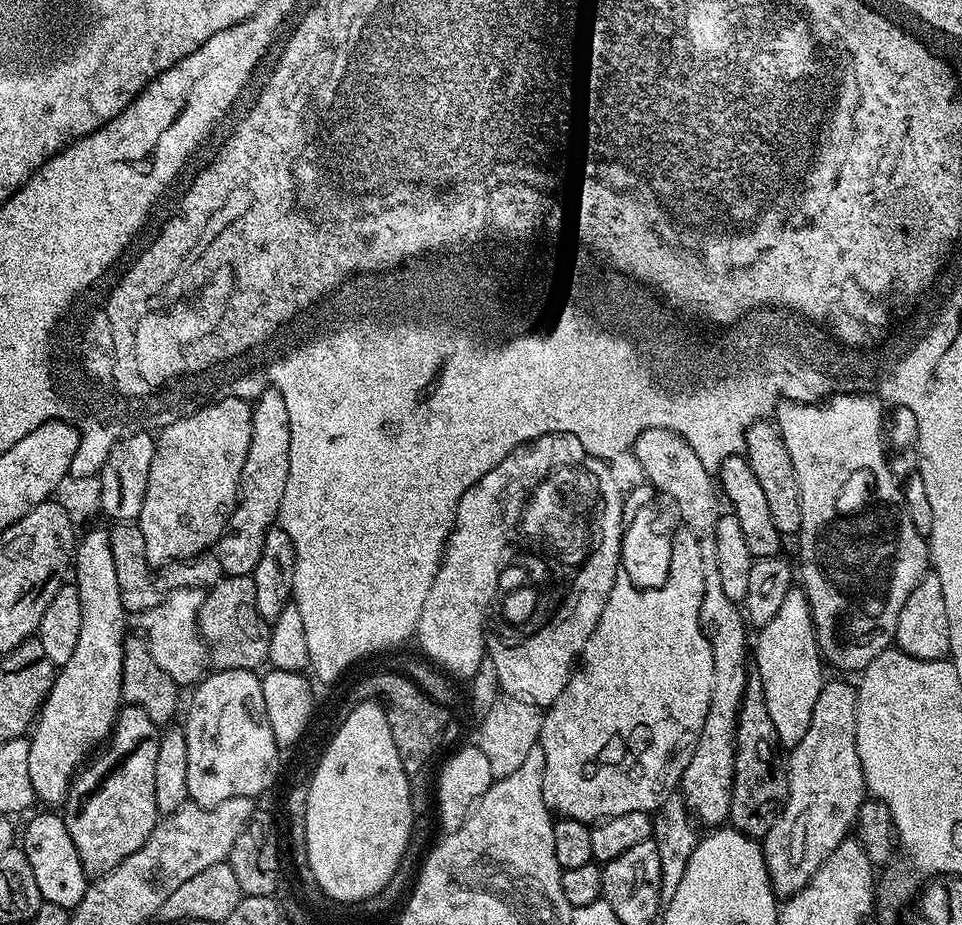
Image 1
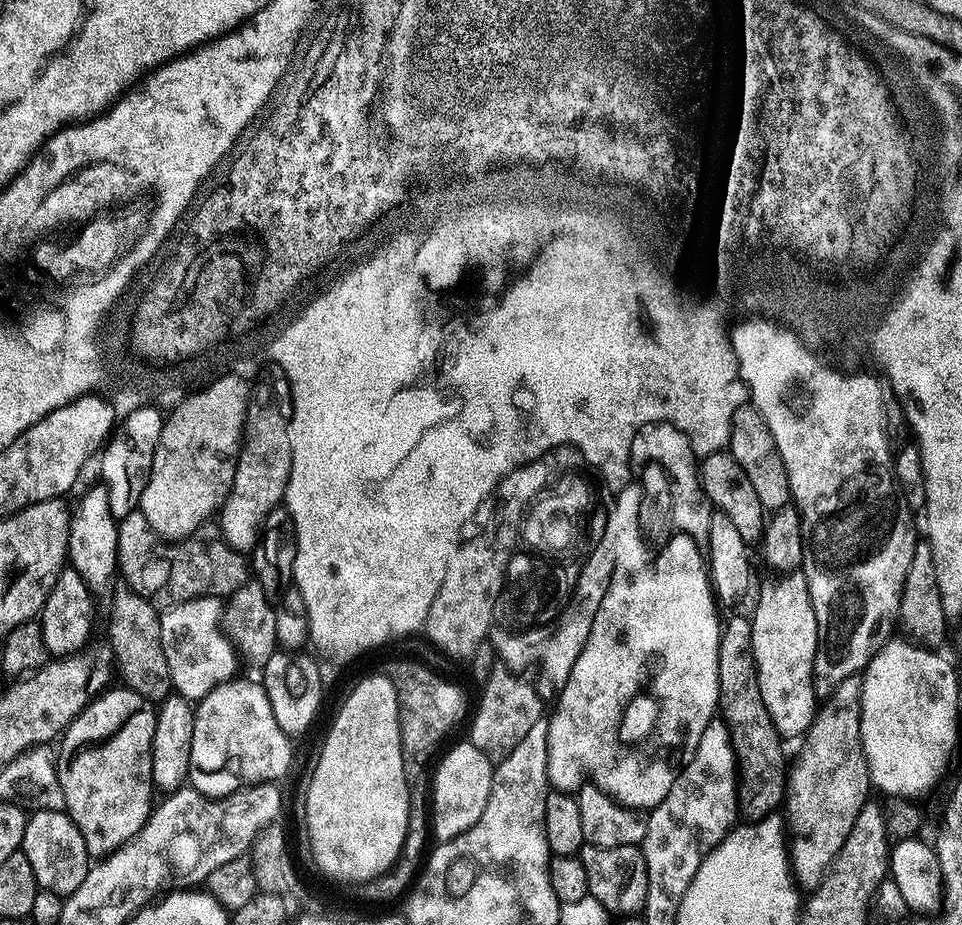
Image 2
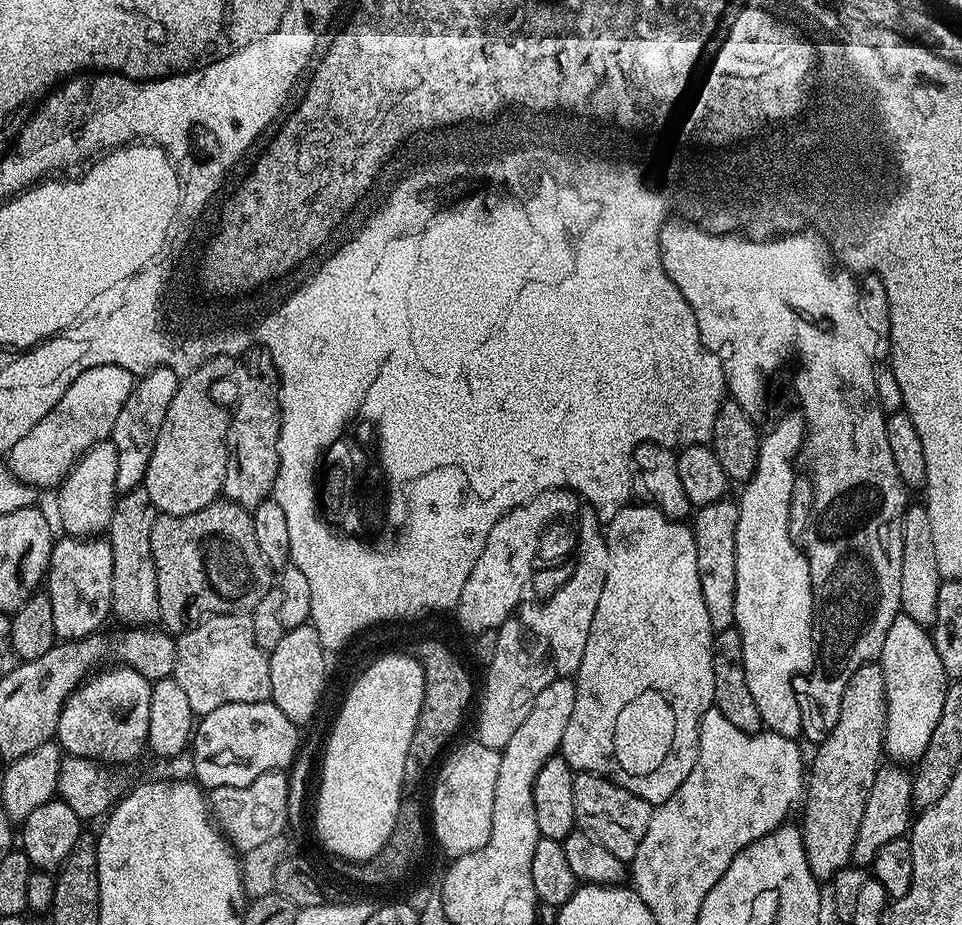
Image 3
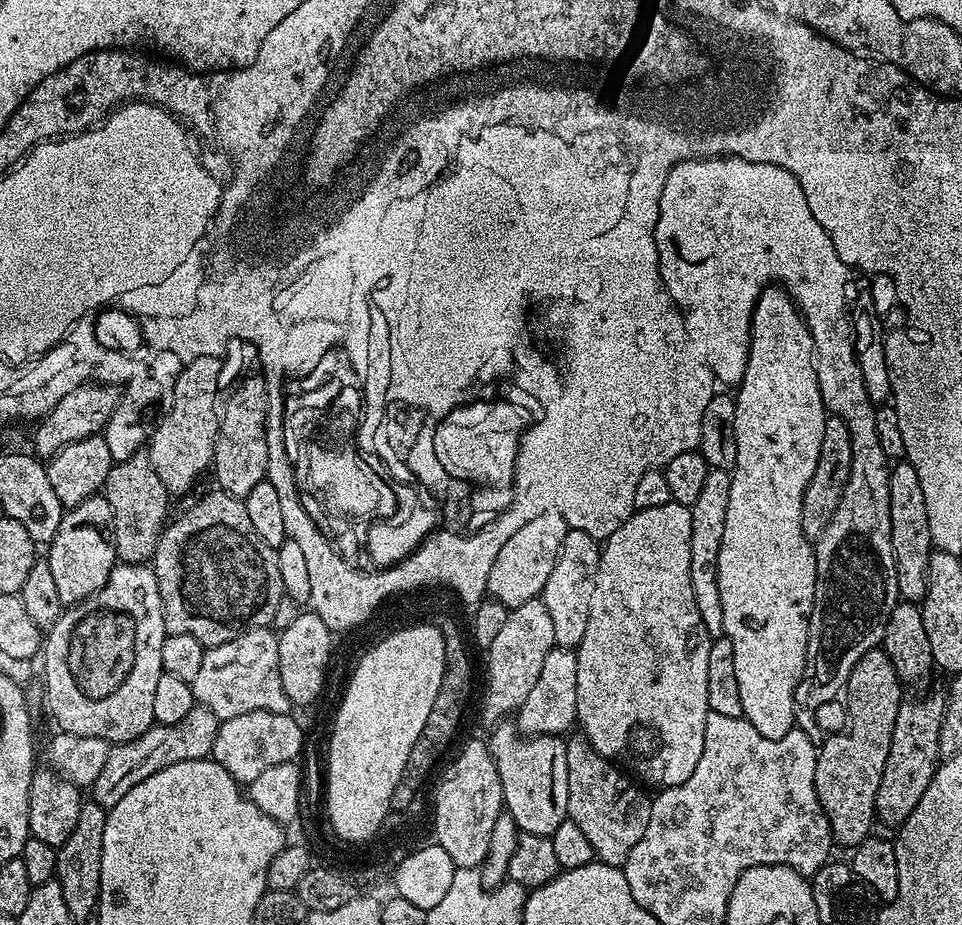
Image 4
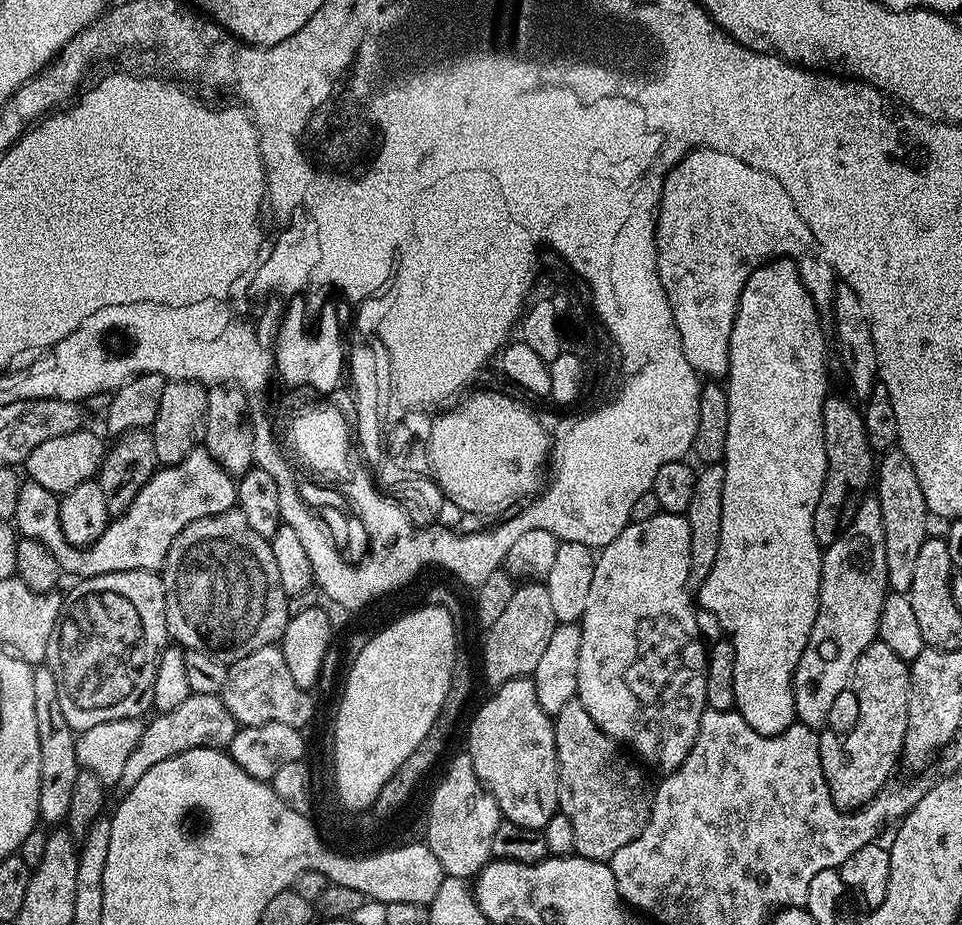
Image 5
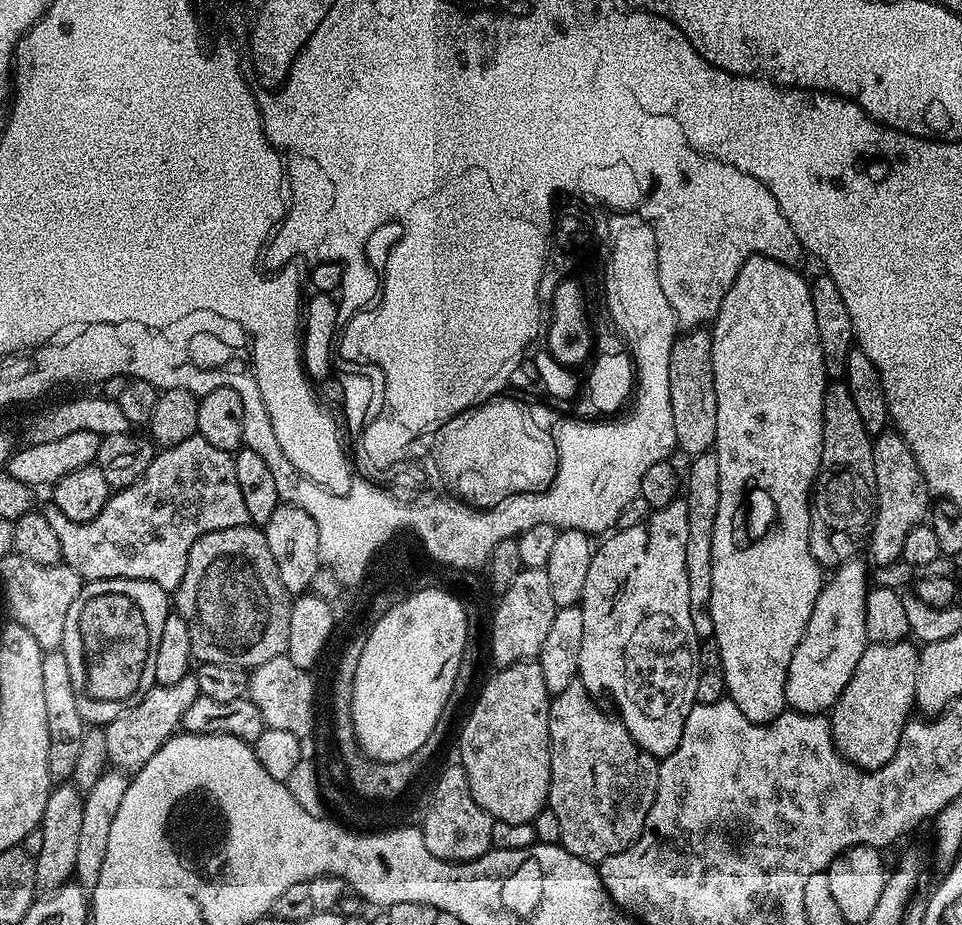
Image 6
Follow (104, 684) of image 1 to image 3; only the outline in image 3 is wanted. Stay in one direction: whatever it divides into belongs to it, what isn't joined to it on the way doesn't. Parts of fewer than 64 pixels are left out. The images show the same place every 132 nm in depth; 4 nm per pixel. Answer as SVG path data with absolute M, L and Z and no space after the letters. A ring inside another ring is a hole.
M111 439L98 442L68 471L68 477L58 486L56 512L67 535L96 538L107 533L110 518L118 499L116 475L118 474L118 450Z

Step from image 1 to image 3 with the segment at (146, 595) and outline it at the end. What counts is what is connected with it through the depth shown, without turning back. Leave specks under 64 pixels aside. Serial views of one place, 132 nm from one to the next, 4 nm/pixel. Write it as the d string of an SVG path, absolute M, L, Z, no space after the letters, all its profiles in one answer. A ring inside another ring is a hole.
M223 498L215 500L210 502L210 506L202 506L202 510L198 510L194 514L186 514L185 516L157 515L154 522L154 530L150 530L150 550L154 554L154 566L156 567L156 577L158 578L159 623L172 634L182 633L191 628L193 624L199 624L201 620L209 616L224 616L227 612L235 612L237 614L251 613L252 609L258 606L260 599L274 586L274 569L268 565L261 548L258 547L258 538L254 535L254 522L252 521L251 511L232 500Z

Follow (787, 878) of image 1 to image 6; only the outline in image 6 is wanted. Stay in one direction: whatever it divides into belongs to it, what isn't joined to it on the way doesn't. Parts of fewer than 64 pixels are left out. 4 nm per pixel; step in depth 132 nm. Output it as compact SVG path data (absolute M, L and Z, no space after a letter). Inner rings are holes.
M907 639L896 640L893 644L869 643L868 647L864 649L862 658L858 658L858 666L850 682L842 690L834 707L830 709L832 741L836 743L836 749L851 764L857 764L858 767L868 772L886 766L886 762L890 762L890 758L896 756L898 742L902 738L902 730L907 726L914 712L921 649L915 643L912 643L913 645L908 643Z

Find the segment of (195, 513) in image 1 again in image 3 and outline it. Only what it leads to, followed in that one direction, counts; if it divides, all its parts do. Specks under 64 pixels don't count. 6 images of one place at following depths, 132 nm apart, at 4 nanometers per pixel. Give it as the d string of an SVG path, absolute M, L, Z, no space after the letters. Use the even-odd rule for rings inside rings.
M229 359L214 360L208 367L203 366L203 371L196 372L184 388L178 386L170 410L166 410L142 485L144 492L150 494L150 502L154 502L157 513L185 516L221 499L228 461L230 416L226 408L224 412L223 406L215 400L217 397L208 389L208 384L229 367Z

